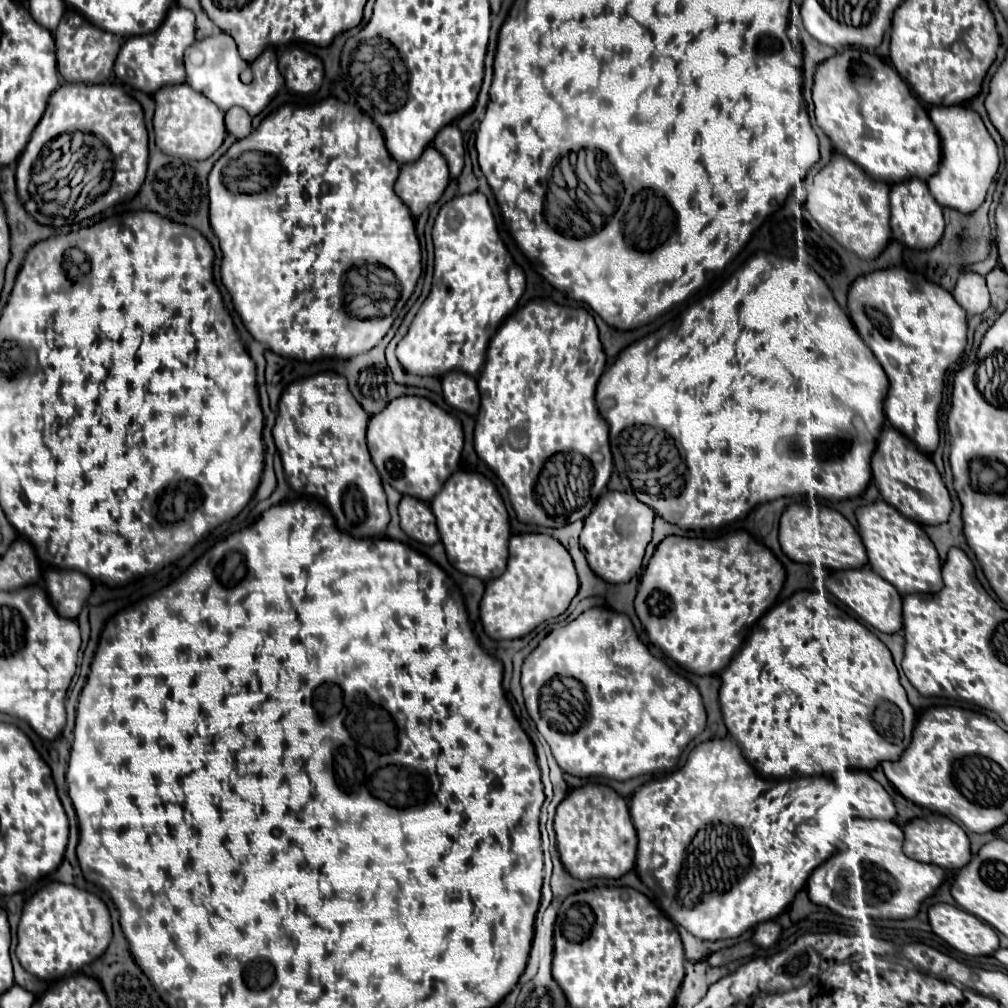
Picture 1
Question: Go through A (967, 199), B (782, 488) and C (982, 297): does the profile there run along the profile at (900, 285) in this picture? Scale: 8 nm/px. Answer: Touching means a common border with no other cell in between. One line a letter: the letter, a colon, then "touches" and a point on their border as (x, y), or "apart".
A: apart
B: touches (876, 360)
C: touches (959, 304)

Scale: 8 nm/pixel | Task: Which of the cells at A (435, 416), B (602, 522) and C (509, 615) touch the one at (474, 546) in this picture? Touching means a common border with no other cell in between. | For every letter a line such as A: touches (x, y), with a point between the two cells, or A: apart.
A: touches (443, 484)
B: apart
C: touches (506, 563)

